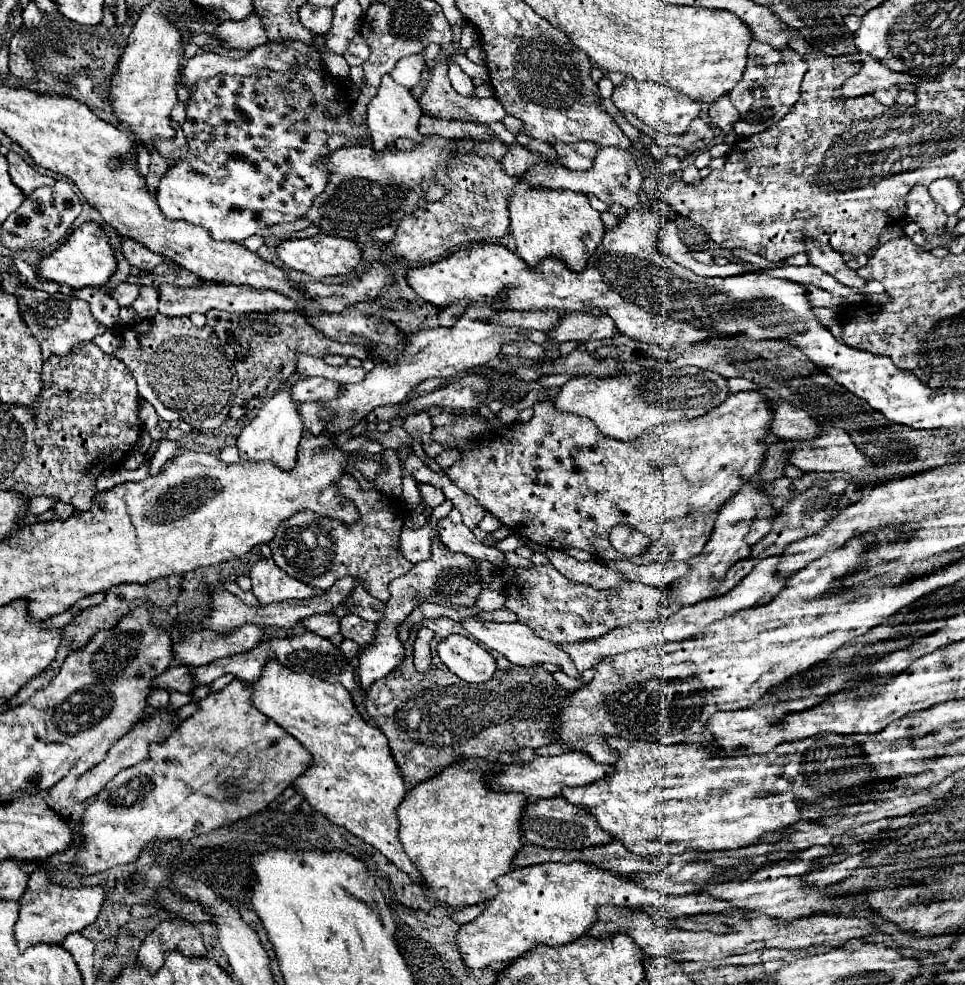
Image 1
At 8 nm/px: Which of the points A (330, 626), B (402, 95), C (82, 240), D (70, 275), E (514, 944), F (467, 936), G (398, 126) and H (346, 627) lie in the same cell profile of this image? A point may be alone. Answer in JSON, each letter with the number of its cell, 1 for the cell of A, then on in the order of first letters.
{"A":1,"B":2,"C":3,"D":3,"E":4,"F":4,"G":2,"H":5}

